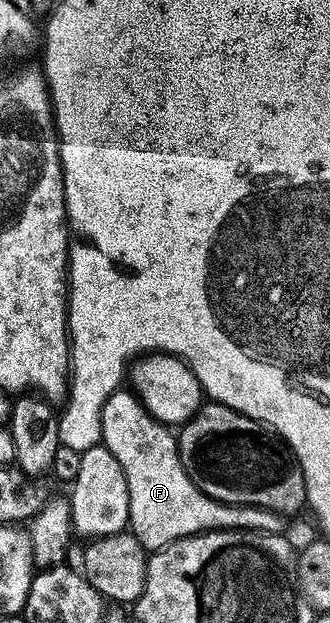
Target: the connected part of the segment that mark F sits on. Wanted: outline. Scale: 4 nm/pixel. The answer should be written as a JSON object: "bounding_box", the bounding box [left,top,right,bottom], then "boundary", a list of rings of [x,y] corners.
{"bounding_box":[102,392,286,552],"boundary":[[[117,392],[110,396],[102,412],[102,444],[110,452],[114,452],[118,464],[122,464],[122,472],[126,472],[126,484],[130,488],[130,530],[144,545],[145,550],[159,552],[173,546],[175,542],[194,538],[199,534],[211,534],[213,530],[247,530],[249,534],[285,533],[286,519],[282,514],[249,506],[227,506],[203,494],[194,484],[194,480],[190,480],[182,464],[177,435],[158,419],[152,418],[135,393],[124,393]]]}

